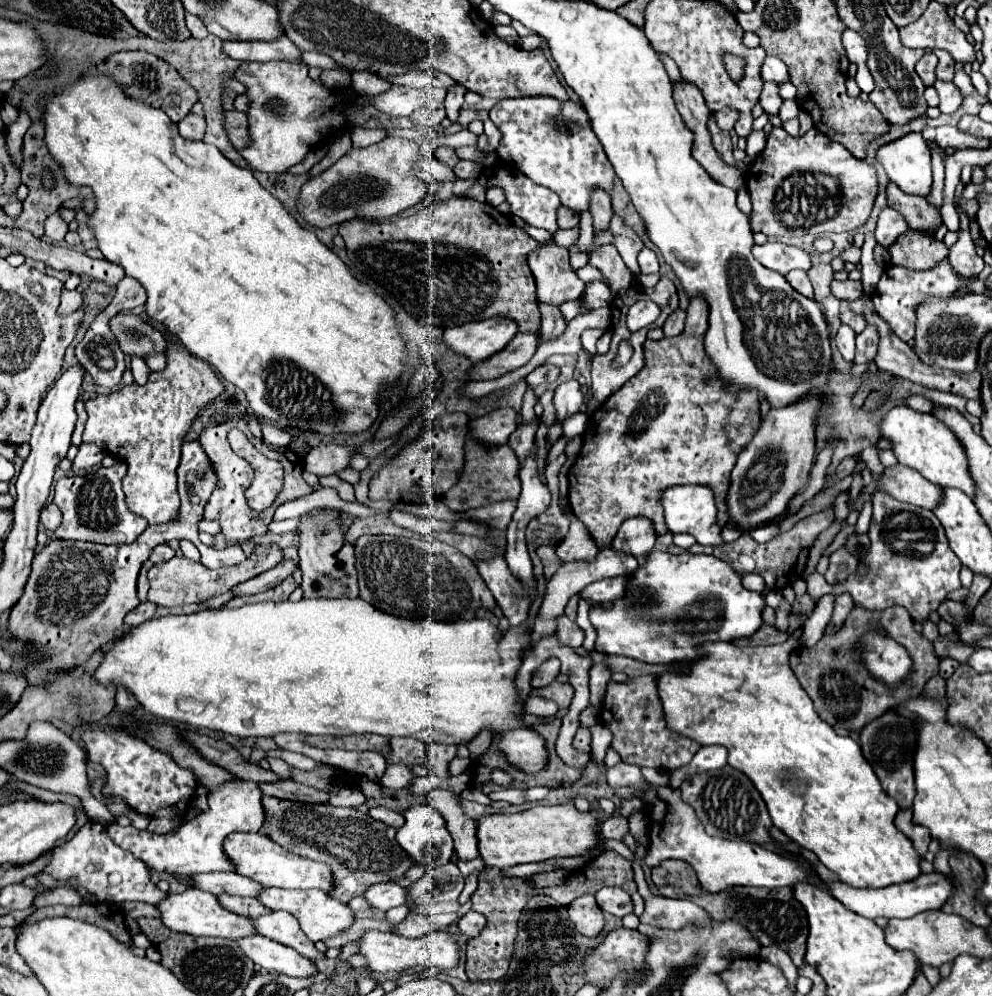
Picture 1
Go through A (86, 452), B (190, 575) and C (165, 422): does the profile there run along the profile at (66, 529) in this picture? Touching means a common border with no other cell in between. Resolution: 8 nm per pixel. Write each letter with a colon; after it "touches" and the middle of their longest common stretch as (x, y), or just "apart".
A: touches (88, 470)
B: apart
C: touches (124, 495)

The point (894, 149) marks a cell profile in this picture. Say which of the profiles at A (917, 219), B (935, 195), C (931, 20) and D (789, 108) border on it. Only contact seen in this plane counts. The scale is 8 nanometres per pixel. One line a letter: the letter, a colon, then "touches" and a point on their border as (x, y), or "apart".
A: touches (905, 190)
B: touches (931, 172)
C: apart
D: apart

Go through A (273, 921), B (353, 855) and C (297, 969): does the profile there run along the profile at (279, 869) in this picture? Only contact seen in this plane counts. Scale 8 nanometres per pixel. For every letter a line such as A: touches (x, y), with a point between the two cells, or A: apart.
A: apart
B: touches (301, 855)
C: apart

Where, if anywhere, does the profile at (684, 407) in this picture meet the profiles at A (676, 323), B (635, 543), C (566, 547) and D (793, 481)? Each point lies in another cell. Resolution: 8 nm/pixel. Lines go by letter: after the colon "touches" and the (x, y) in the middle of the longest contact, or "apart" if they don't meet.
A: touches (683, 328)
B: touches (634, 517)
C: touches (586, 529)
D: touches (730, 473)

